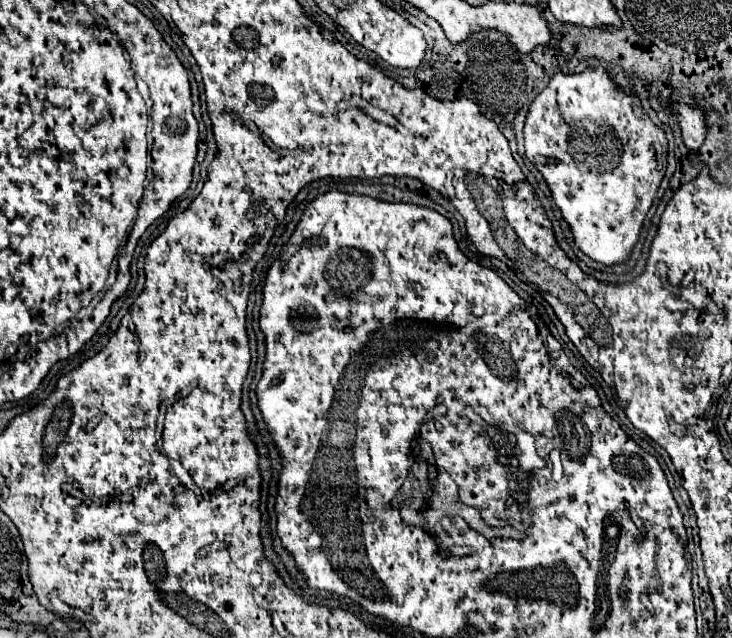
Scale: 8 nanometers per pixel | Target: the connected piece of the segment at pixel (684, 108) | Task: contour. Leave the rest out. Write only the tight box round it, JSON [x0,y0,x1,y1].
[674,105,706,151]

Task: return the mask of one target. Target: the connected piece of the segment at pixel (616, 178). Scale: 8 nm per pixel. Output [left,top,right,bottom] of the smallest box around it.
[524,67,666,265]

